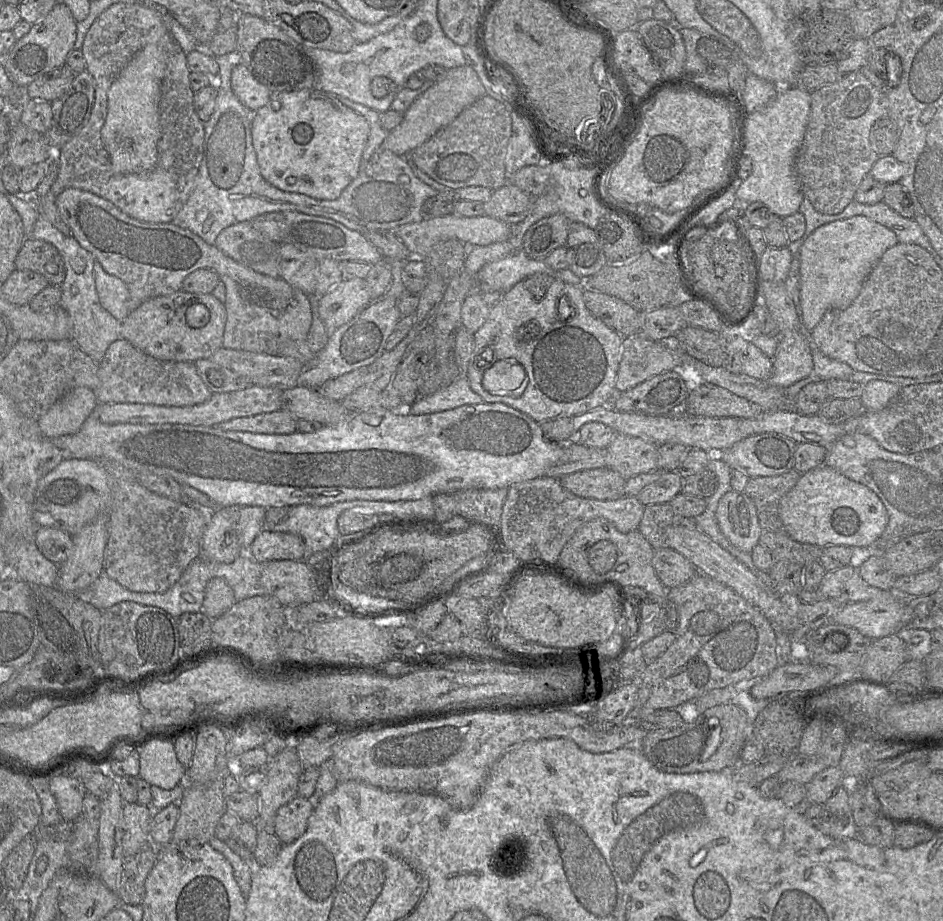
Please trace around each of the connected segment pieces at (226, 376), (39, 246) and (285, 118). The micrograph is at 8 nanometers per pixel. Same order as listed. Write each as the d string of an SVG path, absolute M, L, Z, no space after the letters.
M211 358L199 359L194 363L200 377L212 393L232 392L252 386L247 376L221 366Z
M27 237L15 259L15 268L42 274L50 285L60 286L65 278L64 262L50 243Z
M304 89L293 92L274 93L269 104L252 114L251 132L260 173L267 182L285 192L304 194L318 200L336 200L359 173L363 152L370 135L370 126L362 115L343 105L336 96L316 89Z

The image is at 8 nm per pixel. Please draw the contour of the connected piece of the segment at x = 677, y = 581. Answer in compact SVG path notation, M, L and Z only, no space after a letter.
M669 547L655 550L653 566L657 577L668 589L685 584L698 574L686 557Z

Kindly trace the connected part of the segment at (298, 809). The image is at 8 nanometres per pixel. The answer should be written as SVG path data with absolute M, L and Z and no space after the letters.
M297 795L278 809L274 820L274 834L283 845L294 842L304 834L314 802L313 799Z

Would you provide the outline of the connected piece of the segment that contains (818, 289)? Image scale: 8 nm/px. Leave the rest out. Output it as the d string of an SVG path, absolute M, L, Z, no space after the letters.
M853 216L837 220L817 228L803 243L798 256L800 261L800 307L801 321L808 331L819 323L823 315L831 309L846 309L858 296L862 285L876 262L898 239L889 228L865 216Z

